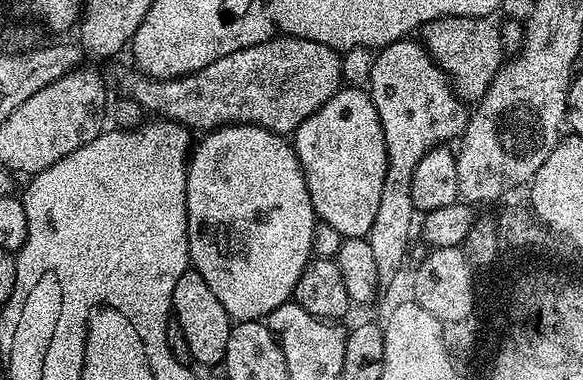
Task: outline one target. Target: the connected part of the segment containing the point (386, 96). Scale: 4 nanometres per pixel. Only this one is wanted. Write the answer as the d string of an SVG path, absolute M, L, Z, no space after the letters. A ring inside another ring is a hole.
M403 39L385 45L373 54L368 92L380 115L386 144L386 174L380 191L380 208L372 223L368 240L376 259L379 282L386 283L398 273L410 249L410 232L416 229L416 210L412 203L412 171L430 149L461 138L466 130L468 109L450 88L450 78L442 72L417 40Z

